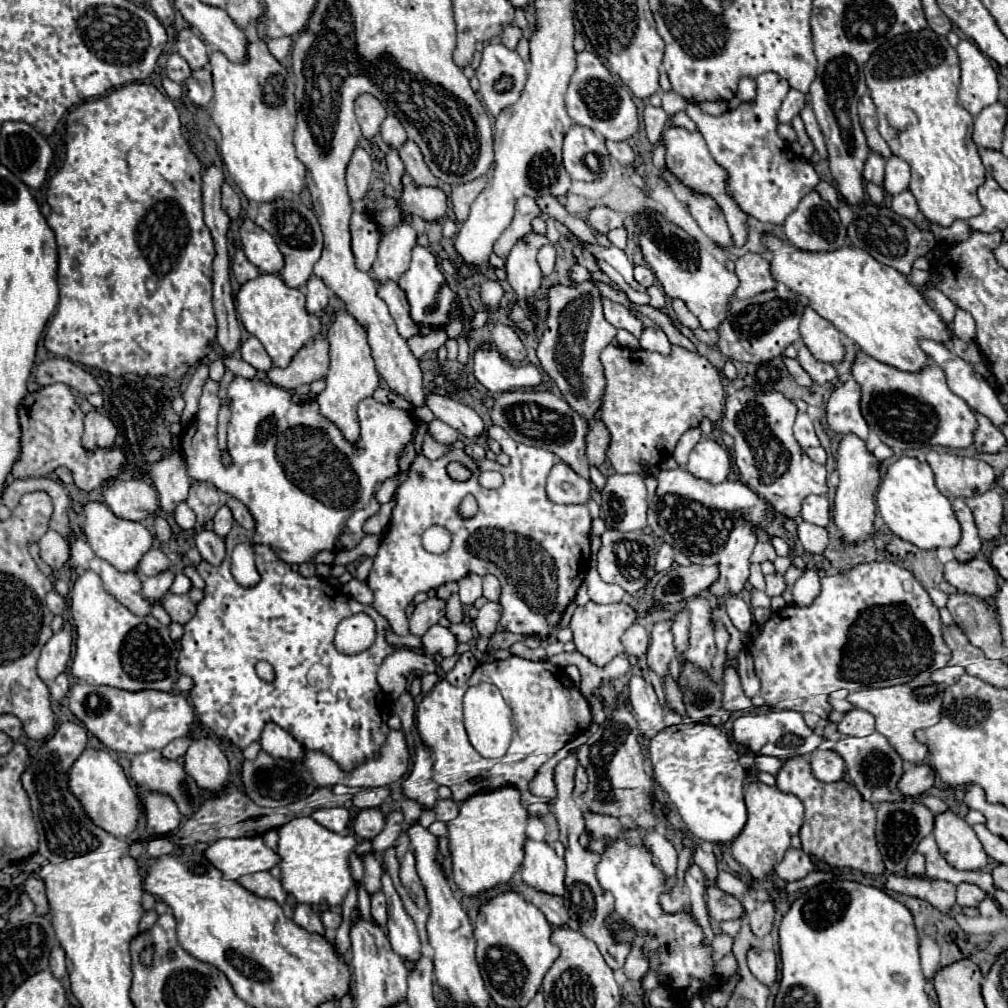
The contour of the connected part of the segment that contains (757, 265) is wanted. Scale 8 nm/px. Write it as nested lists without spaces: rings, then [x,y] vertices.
[[[748,252],[740,256],[736,260],[736,276],[740,280],[740,286],[736,288],[734,296],[740,300],[776,288],[776,280],[770,274],[770,262],[766,262],[760,254]]]

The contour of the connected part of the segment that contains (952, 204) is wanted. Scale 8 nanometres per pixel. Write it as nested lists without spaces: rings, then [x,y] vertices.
[[[930,28],[914,34],[900,34],[870,56],[864,66],[864,74],[870,96],[878,110],[880,134],[888,142],[892,154],[910,164],[910,192],[916,196],[920,212],[926,216],[926,220],[940,226],[950,226],[958,218],[968,220],[972,216],[978,216],[982,212],[982,206],[978,202],[976,188],[984,182],[986,170],[970,136],[972,116],[956,100],[960,86],[960,62],[946,36],[938,36]]]

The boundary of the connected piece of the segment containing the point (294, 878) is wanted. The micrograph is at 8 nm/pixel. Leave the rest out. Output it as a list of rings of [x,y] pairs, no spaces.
[[[294,818],[280,830],[278,854],[282,858],[282,886],[296,898],[298,904],[316,908],[336,908],[342,904],[346,892],[354,884],[350,872],[350,854],[356,848],[356,836],[342,836],[320,826],[312,818]]]

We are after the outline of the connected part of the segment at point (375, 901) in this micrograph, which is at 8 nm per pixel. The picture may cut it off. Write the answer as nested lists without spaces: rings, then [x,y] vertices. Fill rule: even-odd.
[[[376,892],[372,896],[372,918],[378,926],[386,926],[388,914],[386,914],[386,898],[382,892]]]

